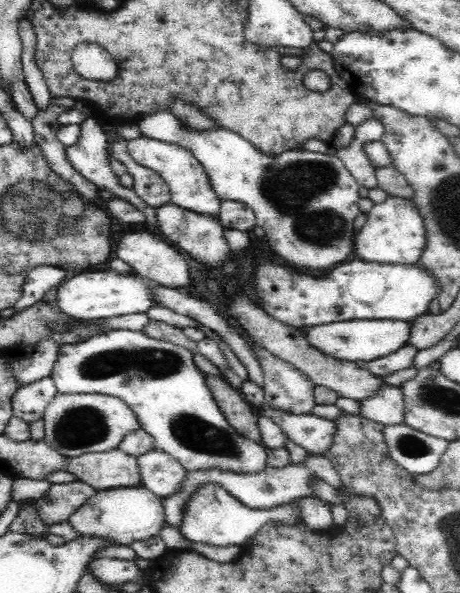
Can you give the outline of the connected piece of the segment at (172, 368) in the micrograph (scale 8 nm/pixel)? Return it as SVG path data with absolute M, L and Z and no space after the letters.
M117 329L101 332L75 344L62 344L49 376L58 394L102 394L123 399L135 413L141 428L154 439L156 448L177 459L187 472L218 468L224 472L259 474L269 466L267 450L240 435L227 422L207 386L205 374L194 362L194 351L168 339L154 339L143 331Z

